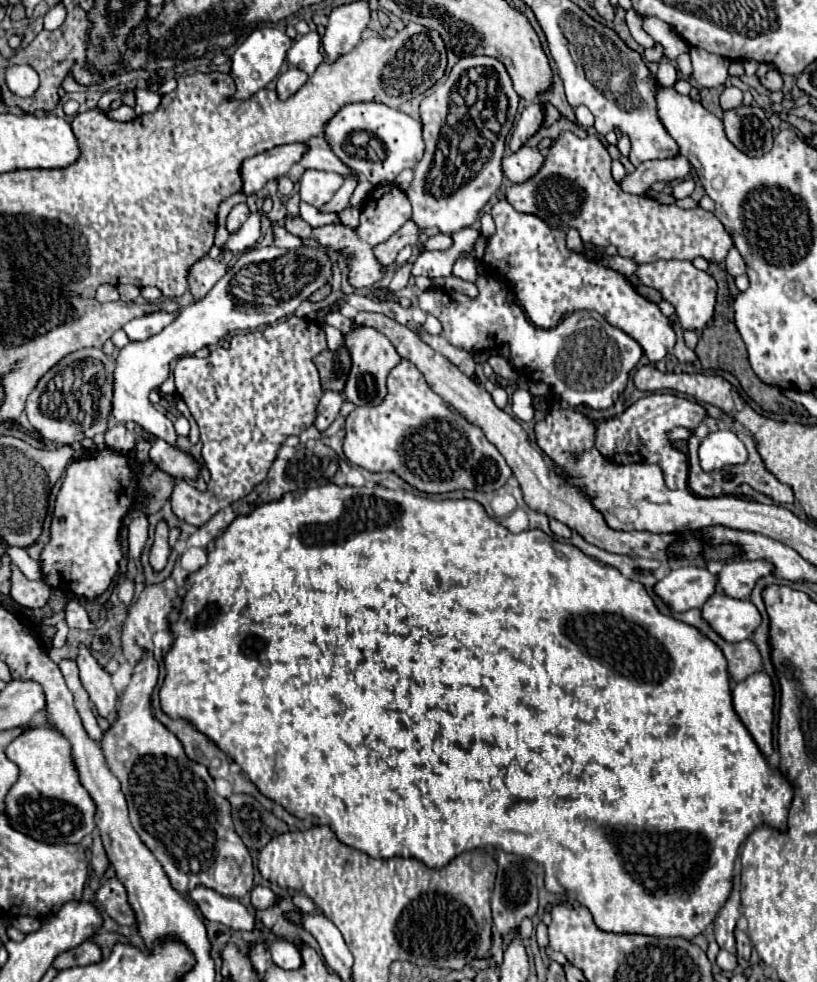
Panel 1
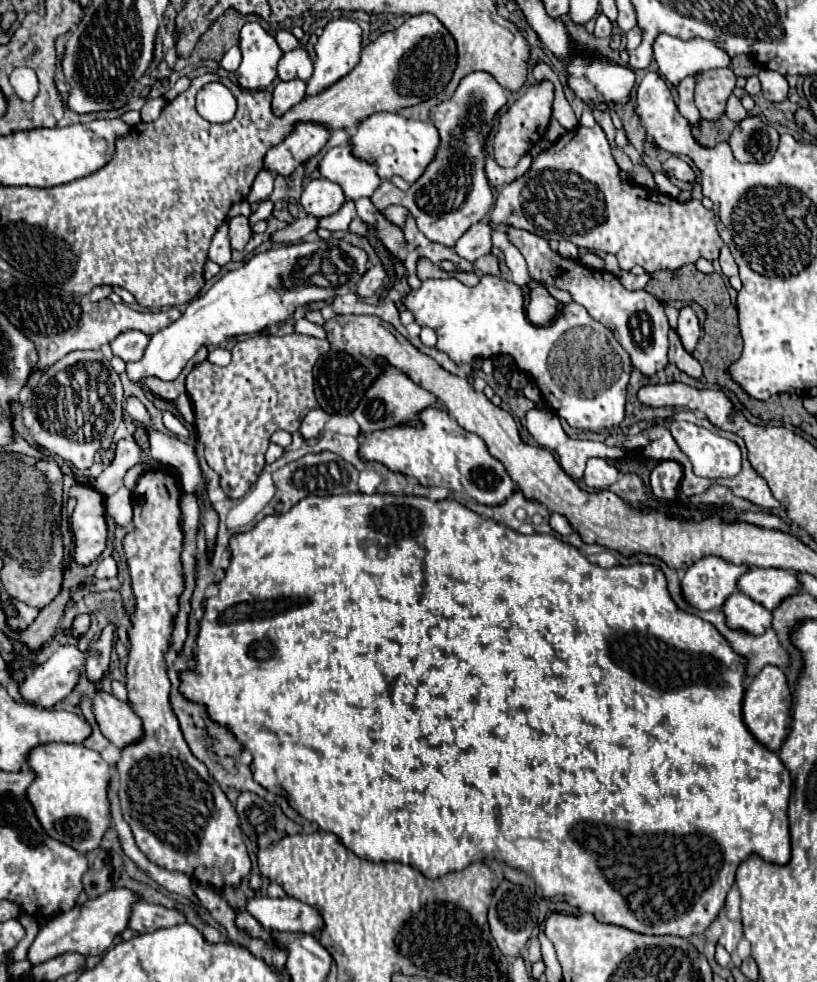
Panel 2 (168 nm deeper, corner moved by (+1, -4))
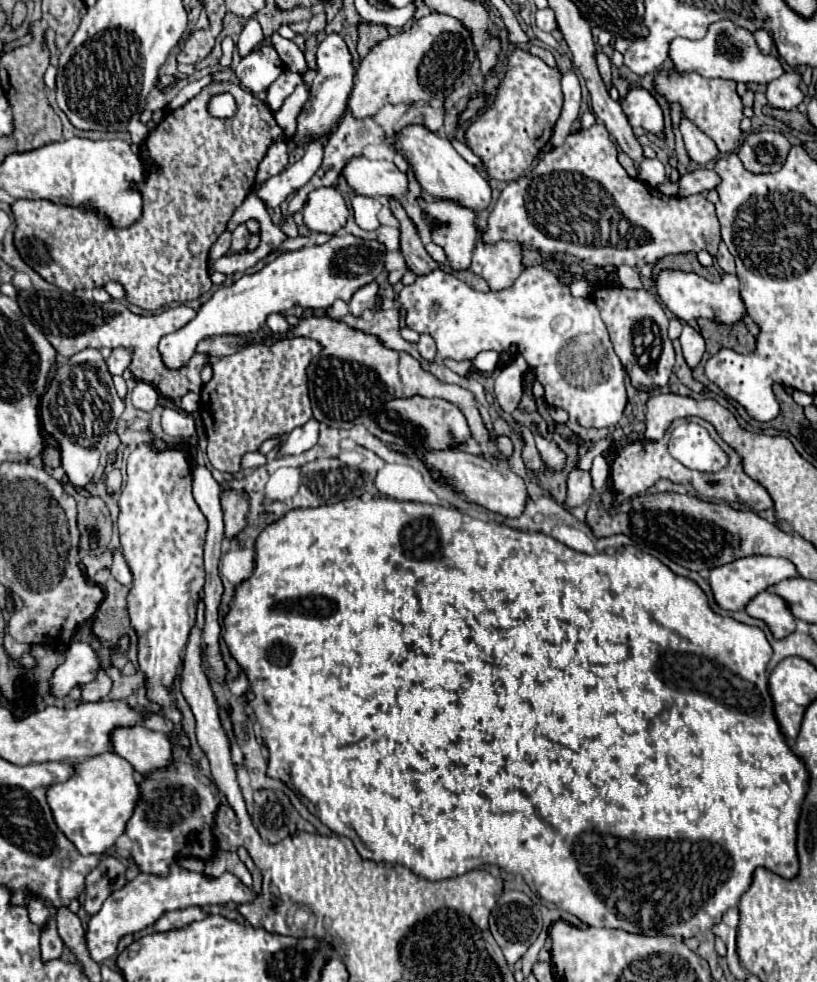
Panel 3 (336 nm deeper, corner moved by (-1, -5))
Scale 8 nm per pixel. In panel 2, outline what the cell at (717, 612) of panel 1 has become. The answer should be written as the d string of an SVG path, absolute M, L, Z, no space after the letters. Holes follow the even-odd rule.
M740 591L732 593L722 609L732 629L742 627L752 635L764 635L766 629L772 625L772 613Z

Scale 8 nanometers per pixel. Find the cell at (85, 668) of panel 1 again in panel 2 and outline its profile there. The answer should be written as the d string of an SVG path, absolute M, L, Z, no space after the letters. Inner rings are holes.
M100 691L94 695L94 715L102 735L118 749L140 741L140 737L144 735L142 721L132 711L132 707L118 701L110 693Z

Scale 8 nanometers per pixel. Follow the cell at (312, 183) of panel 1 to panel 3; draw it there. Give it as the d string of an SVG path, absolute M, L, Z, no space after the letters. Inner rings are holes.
M332 186L316 188L308 194L302 214L304 214L304 224L310 230L334 234L346 224L348 206L336 188Z

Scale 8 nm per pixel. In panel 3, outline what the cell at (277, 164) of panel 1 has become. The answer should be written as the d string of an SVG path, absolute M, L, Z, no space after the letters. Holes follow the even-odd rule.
M336 32L328 34L320 46L318 46L318 70L316 70L316 78L310 86L310 100L304 104L300 116L298 116L298 126L296 126L296 134L286 142L292 148L298 146L308 146L312 140L320 140L332 134L334 126L338 124L338 120L342 118L344 110L346 110L346 102L354 84L354 64L352 64L352 54L344 42L344 38Z

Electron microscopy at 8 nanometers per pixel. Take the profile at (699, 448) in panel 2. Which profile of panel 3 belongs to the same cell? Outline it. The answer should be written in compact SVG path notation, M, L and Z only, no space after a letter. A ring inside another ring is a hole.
M684 422L672 430L668 450L686 468L698 472L720 472L728 464L726 452L712 440L706 428L694 422Z

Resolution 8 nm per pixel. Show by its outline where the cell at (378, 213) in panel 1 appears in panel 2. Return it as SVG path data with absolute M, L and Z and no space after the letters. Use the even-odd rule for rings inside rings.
M390 205L390 207L384 211L384 215L386 215L388 221L392 221L392 223L396 223L396 225L404 225L408 211L406 211L404 207L400 207L400 205Z

